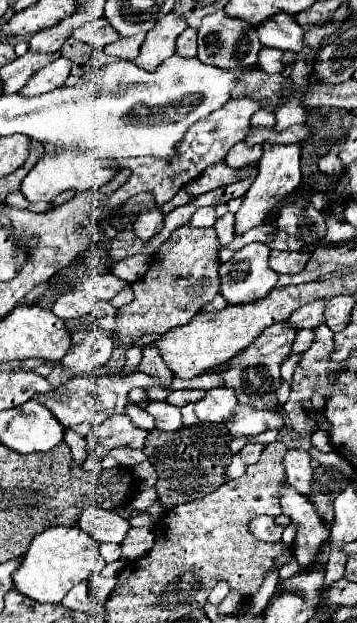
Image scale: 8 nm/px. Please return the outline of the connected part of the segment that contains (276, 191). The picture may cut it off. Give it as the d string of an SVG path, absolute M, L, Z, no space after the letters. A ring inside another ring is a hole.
M264 144L264 154L258 162L258 176L254 178L250 190L246 192L246 200L236 212L236 226L234 232L236 236L242 236L244 232L252 230L254 226L260 226L268 222L270 216L274 216L280 208L282 202L300 186L302 172L300 172L300 144Z

